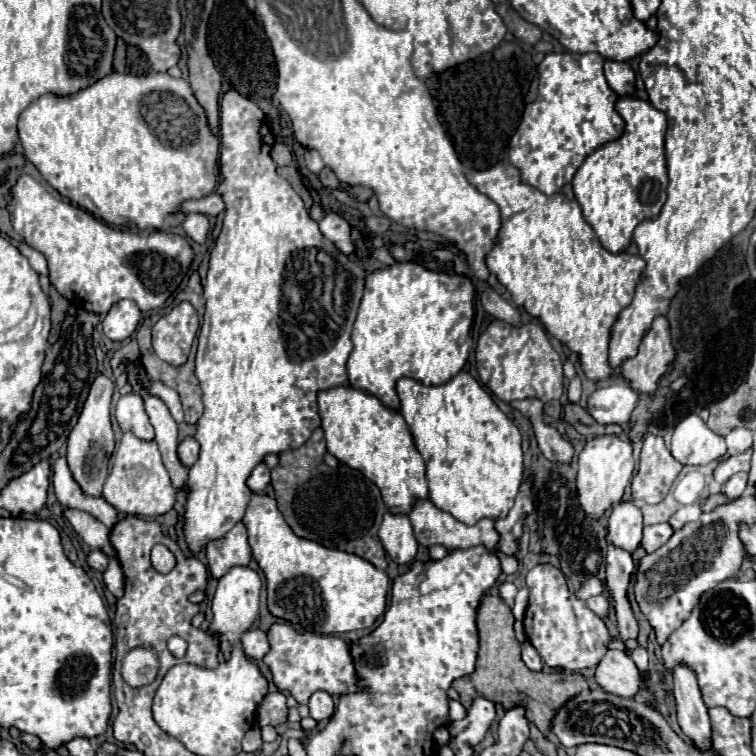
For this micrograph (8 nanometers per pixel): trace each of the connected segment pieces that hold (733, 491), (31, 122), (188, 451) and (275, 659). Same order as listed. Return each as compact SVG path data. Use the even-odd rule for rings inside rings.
M736 473L722 485L722 493L726 493L728 497L740 497L746 489L746 483L748 483L748 473Z
M108 73L106 77L98 79L96 83L70 93L70 95L42 95L34 103L30 103L18 119L18 135L20 143L24 147L26 159L40 171L40 175L62 195L70 201L78 203L82 209L90 211L96 219L116 225L116 227L132 227L132 229L168 229L176 227L184 221L184 213L176 213L182 201L186 199L202 199L216 189L216 159L220 141L210 133L204 109L200 103L196 103L196 97L192 95L192 89L186 79L172 79L168 73L150 73L150 75L130 75L130 73Z
M186 437L180 445L178 445L178 457L180 461L186 465L186 467L192 467L198 459L198 453L200 453L200 445L194 437Z
M274 623L268 629L268 641L270 651L264 655L264 663L270 667L276 687L288 691L298 703L308 703L314 691L328 691L330 695L356 691L352 657L348 655L348 643L342 639L313 631L296 631L288 623Z

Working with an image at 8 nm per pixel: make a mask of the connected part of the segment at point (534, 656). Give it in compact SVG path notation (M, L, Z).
M528 641L522 643L522 661L532 671L540 671L542 669L542 659L540 659L538 651L532 647L532 643L528 643Z

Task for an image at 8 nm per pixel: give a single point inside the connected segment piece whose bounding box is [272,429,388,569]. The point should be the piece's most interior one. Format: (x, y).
(339, 508)

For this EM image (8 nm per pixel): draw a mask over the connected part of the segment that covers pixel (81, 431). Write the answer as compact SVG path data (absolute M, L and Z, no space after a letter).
M98 375L94 379L84 409L80 413L80 419L68 437L66 459L74 479L78 481L78 485L86 495L102 495L102 485L108 475L108 462L114 451L114 431L110 420L112 391L114 391L114 383L108 377Z

